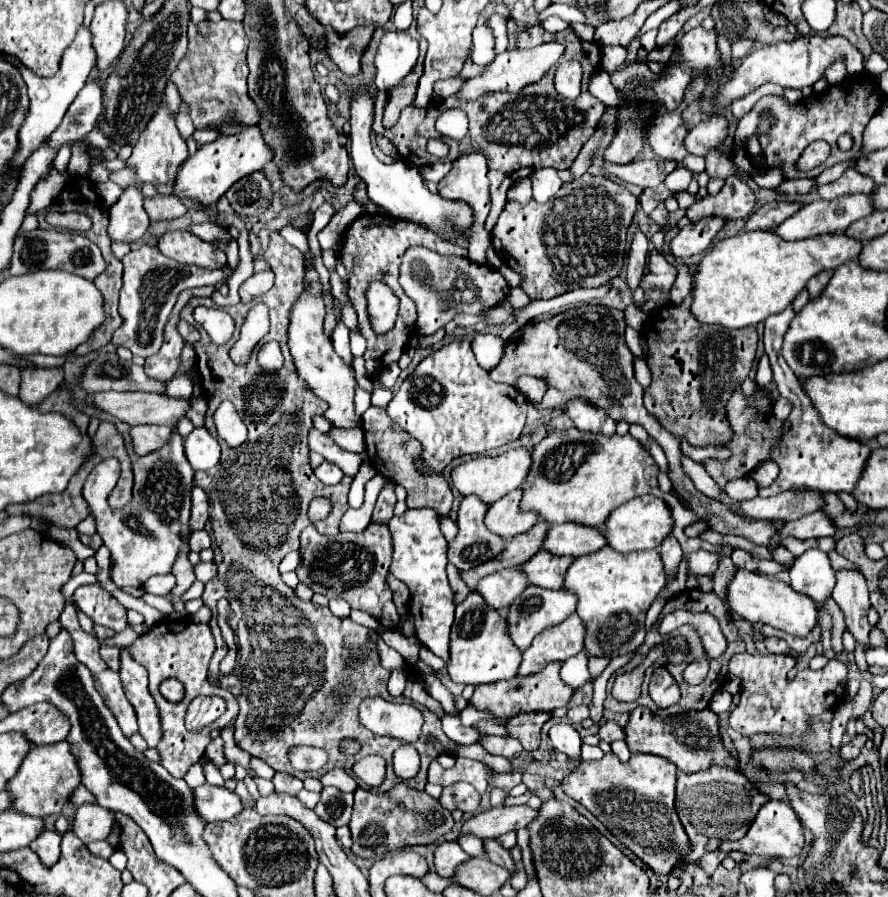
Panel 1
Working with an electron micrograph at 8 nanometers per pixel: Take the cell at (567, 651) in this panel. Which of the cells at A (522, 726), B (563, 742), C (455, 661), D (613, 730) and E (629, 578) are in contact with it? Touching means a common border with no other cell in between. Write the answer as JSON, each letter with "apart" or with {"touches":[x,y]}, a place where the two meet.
{"A":"apart","B":"apart","C":{"touches":[519,664]},"D":"apart","E":{"touches":[585,627]}}

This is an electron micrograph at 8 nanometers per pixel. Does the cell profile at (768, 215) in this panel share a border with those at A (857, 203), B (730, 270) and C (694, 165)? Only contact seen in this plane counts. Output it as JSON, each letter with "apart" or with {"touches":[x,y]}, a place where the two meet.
{"A":{"touches":[785,219]},"B":{"touches":[755,230]},"C":"apart"}

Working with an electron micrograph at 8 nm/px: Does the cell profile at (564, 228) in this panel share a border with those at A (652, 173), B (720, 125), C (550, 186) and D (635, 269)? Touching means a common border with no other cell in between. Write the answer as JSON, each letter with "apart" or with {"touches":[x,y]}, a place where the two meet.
{"A":{"touches":[613,178]},"B":"apart","C":{"touches":[550,199]},"D":{"touches":[628,248]}}

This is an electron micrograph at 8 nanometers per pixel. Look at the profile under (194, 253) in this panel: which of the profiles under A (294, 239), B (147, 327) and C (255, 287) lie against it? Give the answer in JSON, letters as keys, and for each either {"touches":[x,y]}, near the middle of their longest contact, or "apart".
{"A":"apart","B":{"touches":[184,263]},"C":"apart"}

